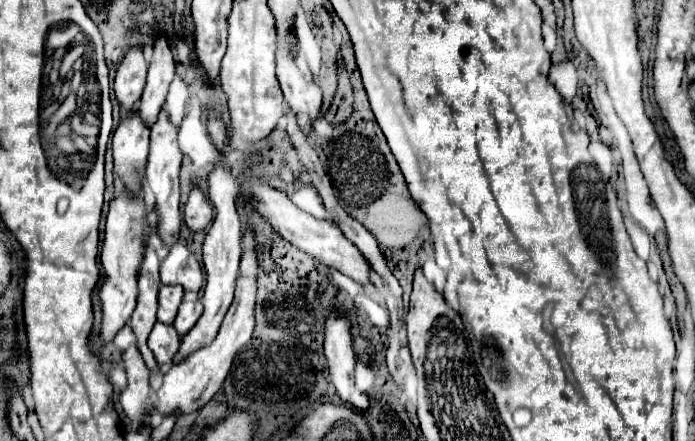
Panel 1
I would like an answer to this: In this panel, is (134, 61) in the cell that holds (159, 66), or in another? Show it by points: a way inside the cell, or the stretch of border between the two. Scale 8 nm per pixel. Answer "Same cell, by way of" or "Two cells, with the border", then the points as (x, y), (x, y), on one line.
Two cells, with the border (136, 107), (137, 104), (140, 102), (142, 93), (144, 92), (147, 83), (147, 72), (149, 69), (148, 57)

